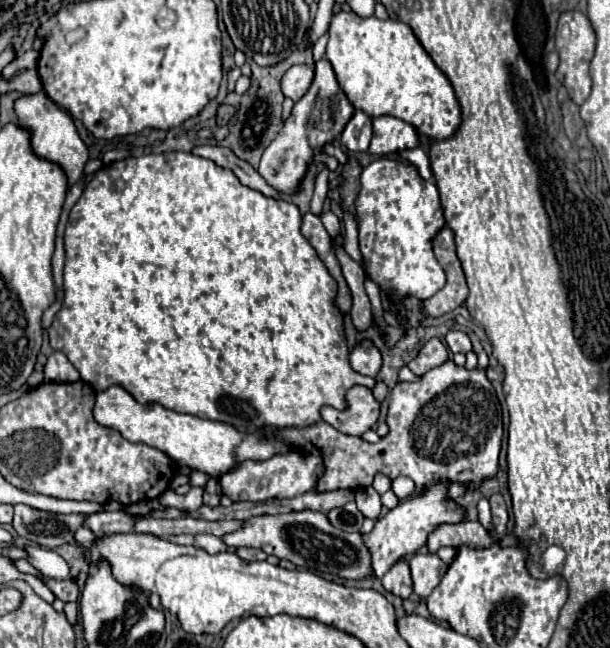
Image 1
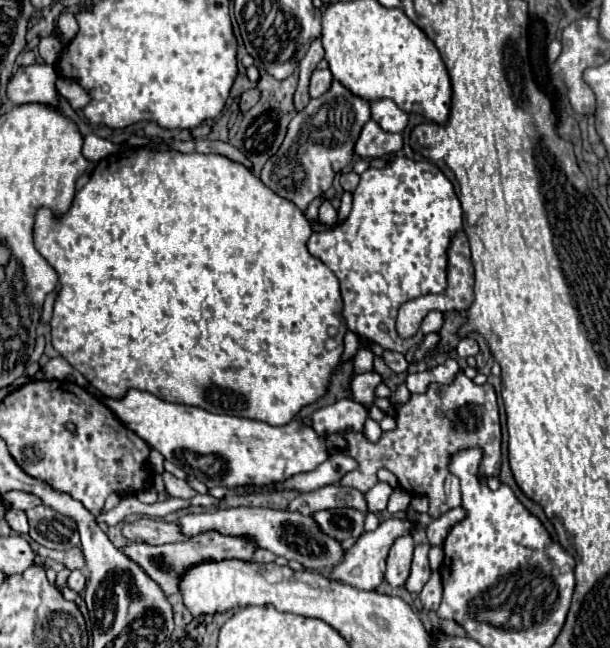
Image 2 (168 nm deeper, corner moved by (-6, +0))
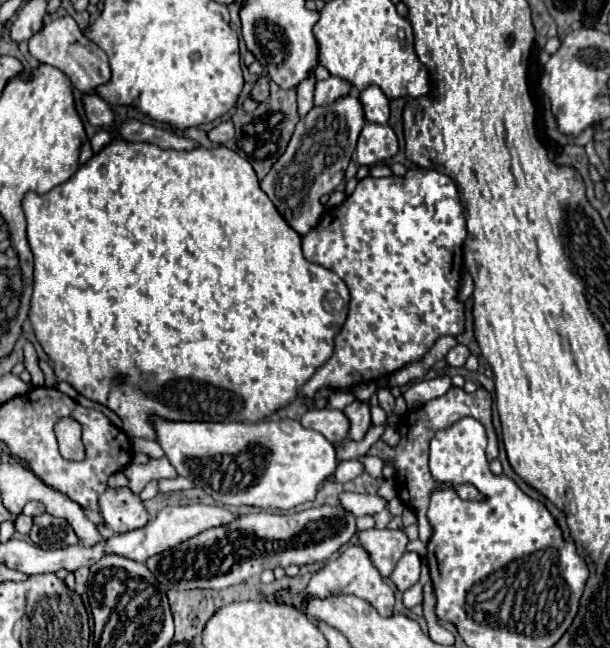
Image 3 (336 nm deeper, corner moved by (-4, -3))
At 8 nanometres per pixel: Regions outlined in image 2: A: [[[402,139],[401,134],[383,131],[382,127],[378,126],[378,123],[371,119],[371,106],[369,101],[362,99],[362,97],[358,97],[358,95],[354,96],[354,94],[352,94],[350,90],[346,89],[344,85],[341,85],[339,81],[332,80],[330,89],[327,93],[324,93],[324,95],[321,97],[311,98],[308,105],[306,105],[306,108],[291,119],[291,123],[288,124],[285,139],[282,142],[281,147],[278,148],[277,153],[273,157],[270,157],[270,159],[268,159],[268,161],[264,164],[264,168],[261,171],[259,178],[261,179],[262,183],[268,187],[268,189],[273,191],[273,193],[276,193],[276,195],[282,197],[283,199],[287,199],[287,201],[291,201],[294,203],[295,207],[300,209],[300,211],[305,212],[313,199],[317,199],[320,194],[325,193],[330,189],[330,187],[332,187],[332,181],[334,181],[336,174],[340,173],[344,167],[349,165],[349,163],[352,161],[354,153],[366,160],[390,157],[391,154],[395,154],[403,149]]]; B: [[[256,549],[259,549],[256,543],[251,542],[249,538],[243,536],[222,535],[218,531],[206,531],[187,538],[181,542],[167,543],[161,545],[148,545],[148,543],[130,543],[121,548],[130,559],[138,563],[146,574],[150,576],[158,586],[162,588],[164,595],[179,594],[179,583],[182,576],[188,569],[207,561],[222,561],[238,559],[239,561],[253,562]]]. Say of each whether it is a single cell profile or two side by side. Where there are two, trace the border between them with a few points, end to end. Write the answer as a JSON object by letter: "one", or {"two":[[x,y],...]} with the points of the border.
{"A":{"two":[[370,117],[359,132],[353,148],[355,152]]},"B":"one"}

